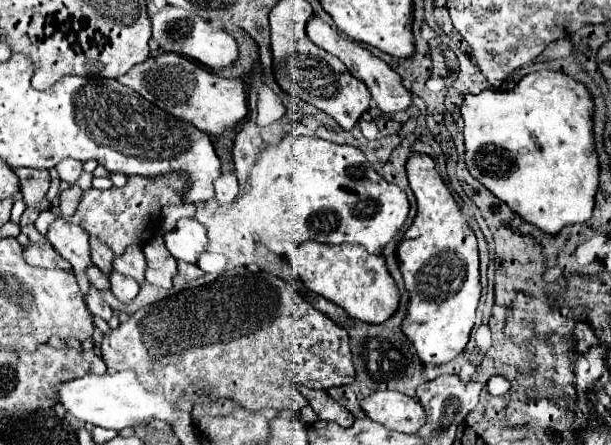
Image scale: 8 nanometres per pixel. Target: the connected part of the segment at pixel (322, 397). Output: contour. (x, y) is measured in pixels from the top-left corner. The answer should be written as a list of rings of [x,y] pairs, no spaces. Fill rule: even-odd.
[[[296,387],[310,403],[310,407],[314,409],[314,413],[320,417],[320,419],[326,419],[326,421],[334,421],[342,427],[350,427],[354,423],[354,417],[350,415],[350,411],[346,411],[340,403],[336,403],[326,391],[320,391],[320,389],[306,389],[306,387]]]

